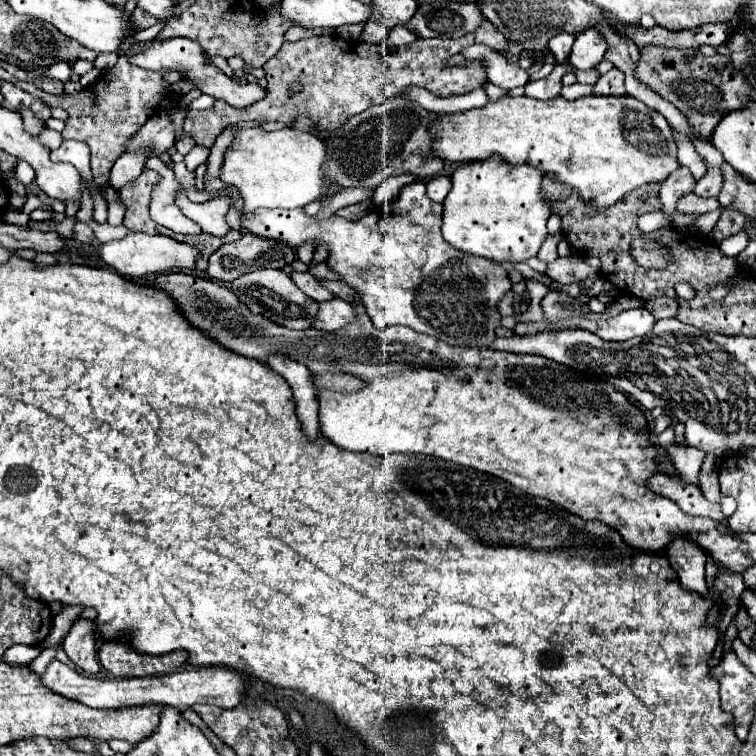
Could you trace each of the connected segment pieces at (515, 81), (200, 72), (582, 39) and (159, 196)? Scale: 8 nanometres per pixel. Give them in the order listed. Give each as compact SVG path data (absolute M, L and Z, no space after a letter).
M474 44L464 48L460 54L456 54L454 58L450 58L450 66L462 66L466 64L466 60L486 60L486 74L488 80L500 88L504 88L506 92L516 88L516 86L524 86L528 82L528 72L522 70L518 64L506 60L504 54L484 46L484 44Z
M170 38L170 40L162 40L162 42L154 42L152 46L144 48L142 52L138 54L132 54L130 60L134 60L134 64L142 66L142 68L148 68L148 70L160 70L160 68L174 68L182 74L186 74L188 80L192 80L194 84L198 84L198 88L204 92L204 94L210 94L218 100L224 100L228 102L230 106L236 106L236 108L246 108L258 100L264 98L264 88L260 88L258 84L238 84L234 82L232 78L228 78L222 70L214 68L208 64L208 60L204 58L202 54L202 48L198 48L198 42L194 40L186 40L186 38Z
M590 28L576 36L568 62L578 70L588 70L594 68L604 58L606 50L608 50L608 42L604 34Z
M148 158L148 168L156 170L160 178L159 183L152 192L152 204L150 204L150 216L160 226L180 232L180 234L200 234L200 226L192 220L188 220L176 206L174 206L174 192L178 188L178 180L174 172L160 160L160 158Z

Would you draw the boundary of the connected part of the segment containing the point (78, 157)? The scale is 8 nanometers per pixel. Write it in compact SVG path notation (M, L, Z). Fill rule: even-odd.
M64 140L60 148L50 152L52 162L68 162L80 172L82 180L82 198L90 196L90 184L92 184L92 170L90 170L90 150L84 142L78 140Z

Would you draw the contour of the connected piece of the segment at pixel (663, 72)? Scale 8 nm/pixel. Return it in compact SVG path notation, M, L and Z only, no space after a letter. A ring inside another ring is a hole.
M646 48L640 50L640 62L636 70L638 78L652 90L656 90L664 100L672 102L682 114L686 114L690 126L702 138L708 138L718 124L722 114L742 108L750 98L752 90L742 82L742 76L732 70L726 56L716 54L712 58L702 56L698 50L662 50L662 48Z

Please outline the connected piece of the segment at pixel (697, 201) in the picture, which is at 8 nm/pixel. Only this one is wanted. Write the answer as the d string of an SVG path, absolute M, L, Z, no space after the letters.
M686 194L678 200L678 212L682 214L706 214L716 210L720 204L716 198L700 198L696 194Z

